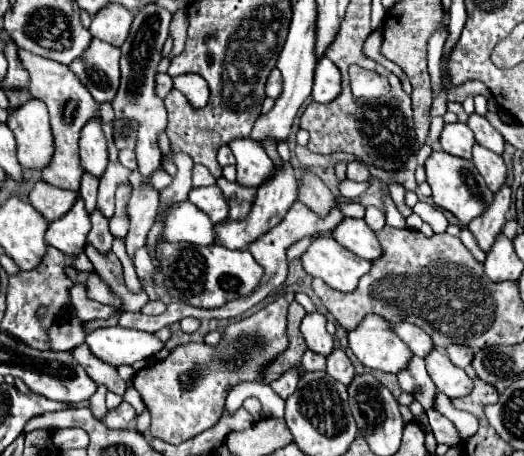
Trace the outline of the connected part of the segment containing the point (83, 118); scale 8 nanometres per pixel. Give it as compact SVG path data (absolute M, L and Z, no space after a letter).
M17 48L17 54L19 54L19 60L23 62L23 68L29 72L31 96L37 100L43 100L51 116L51 128L55 136L55 154L51 158L51 164L41 172L43 180L57 188L79 190L79 182L83 176L83 170L79 166L79 134L81 134L81 128L99 114L97 112L99 104L93 100L93 96L87 90L83 90L81 80L71 72L69 66L57 64L55 60L49 60L49 58L33 56L31 52L25 52L23 48Z

